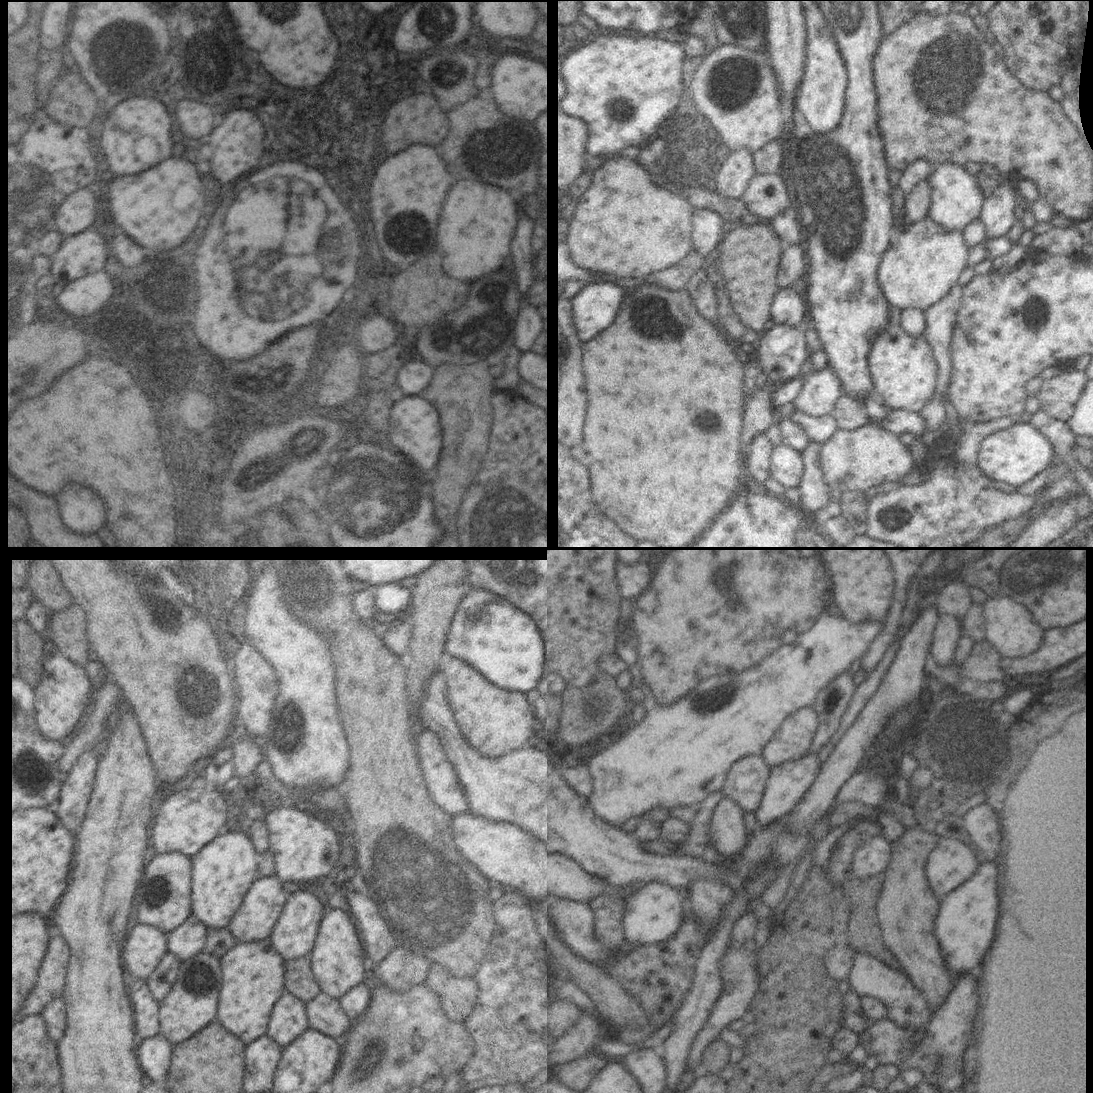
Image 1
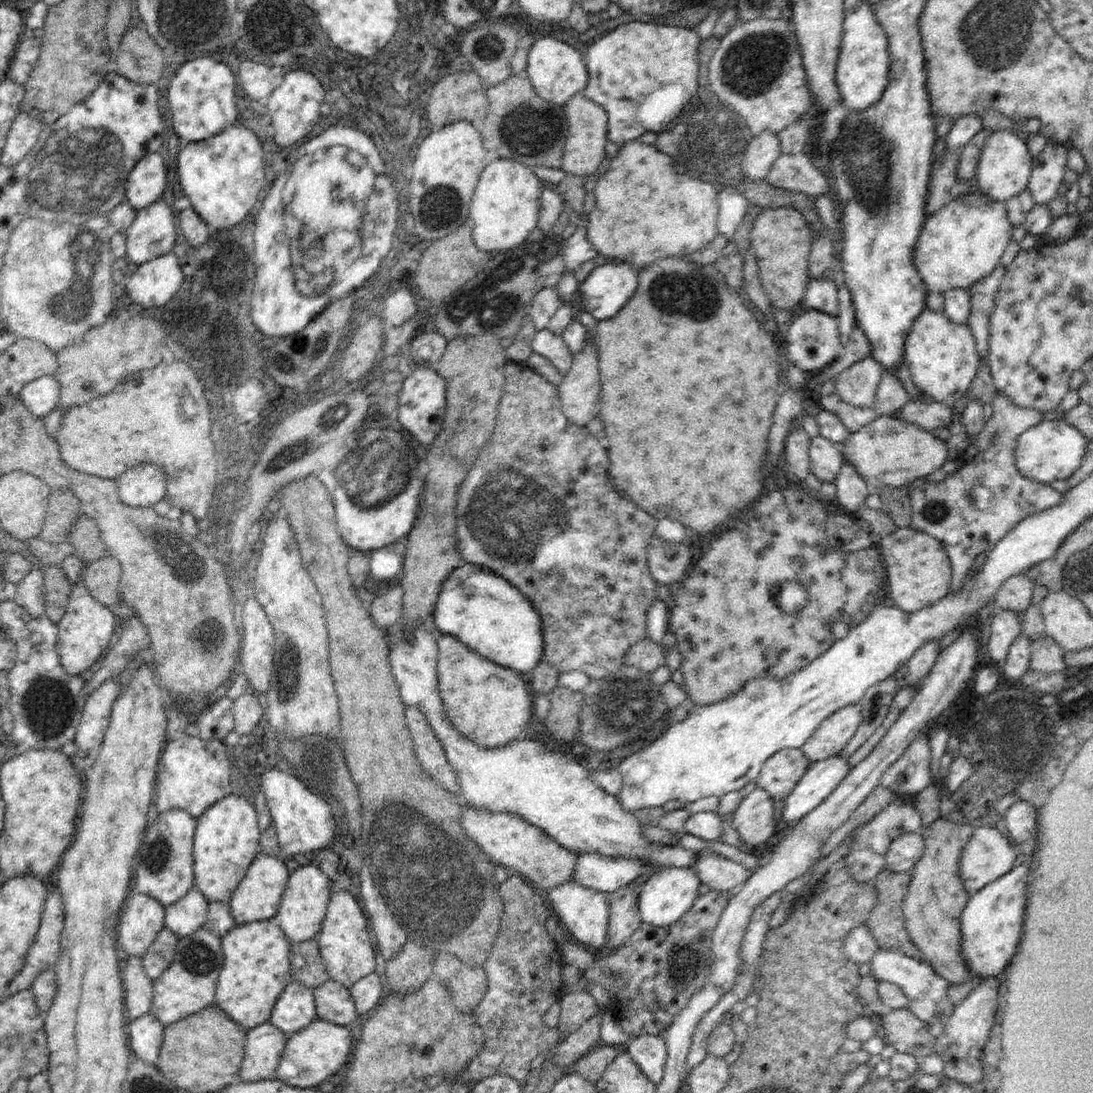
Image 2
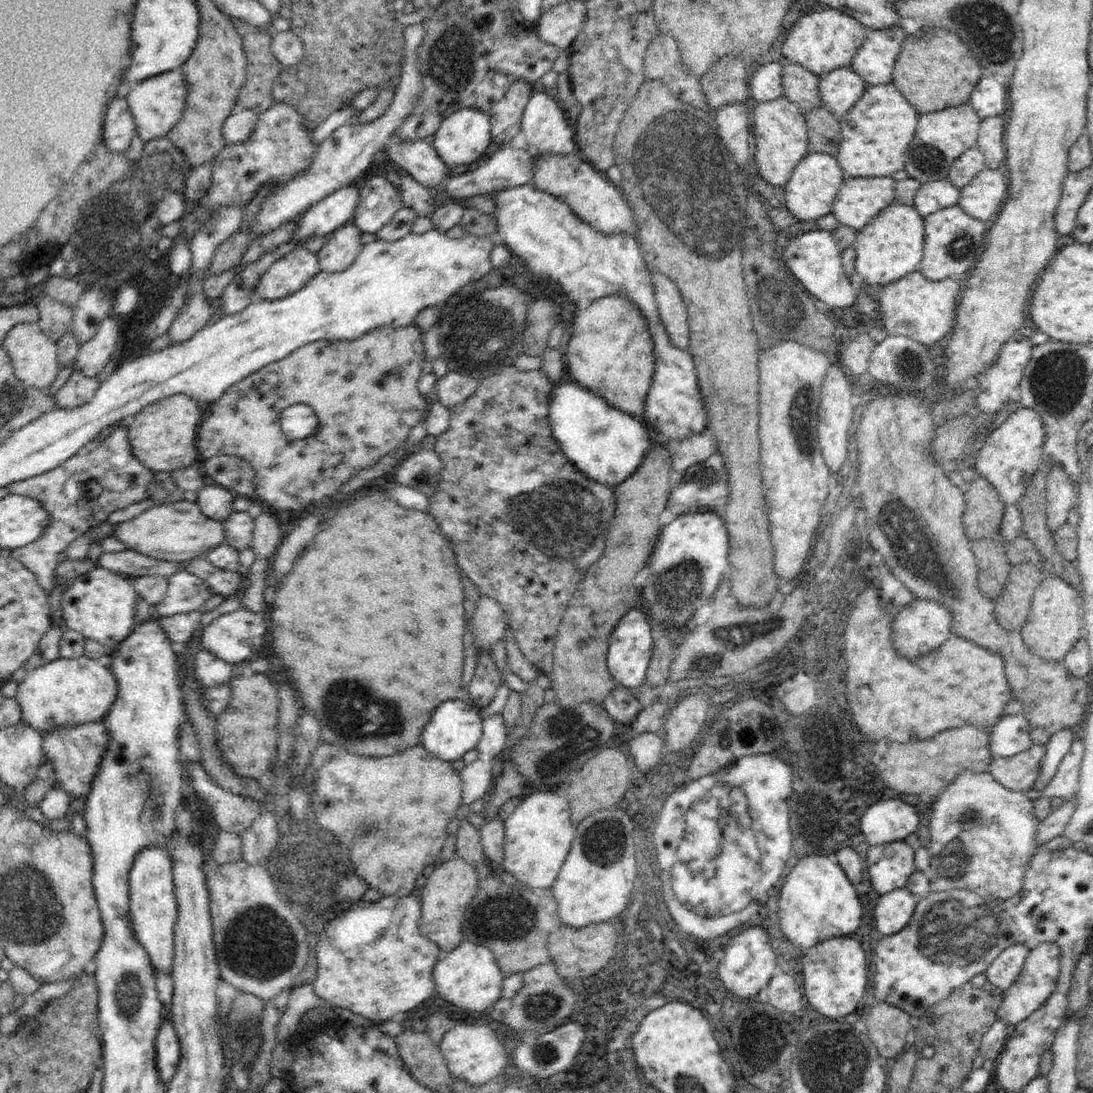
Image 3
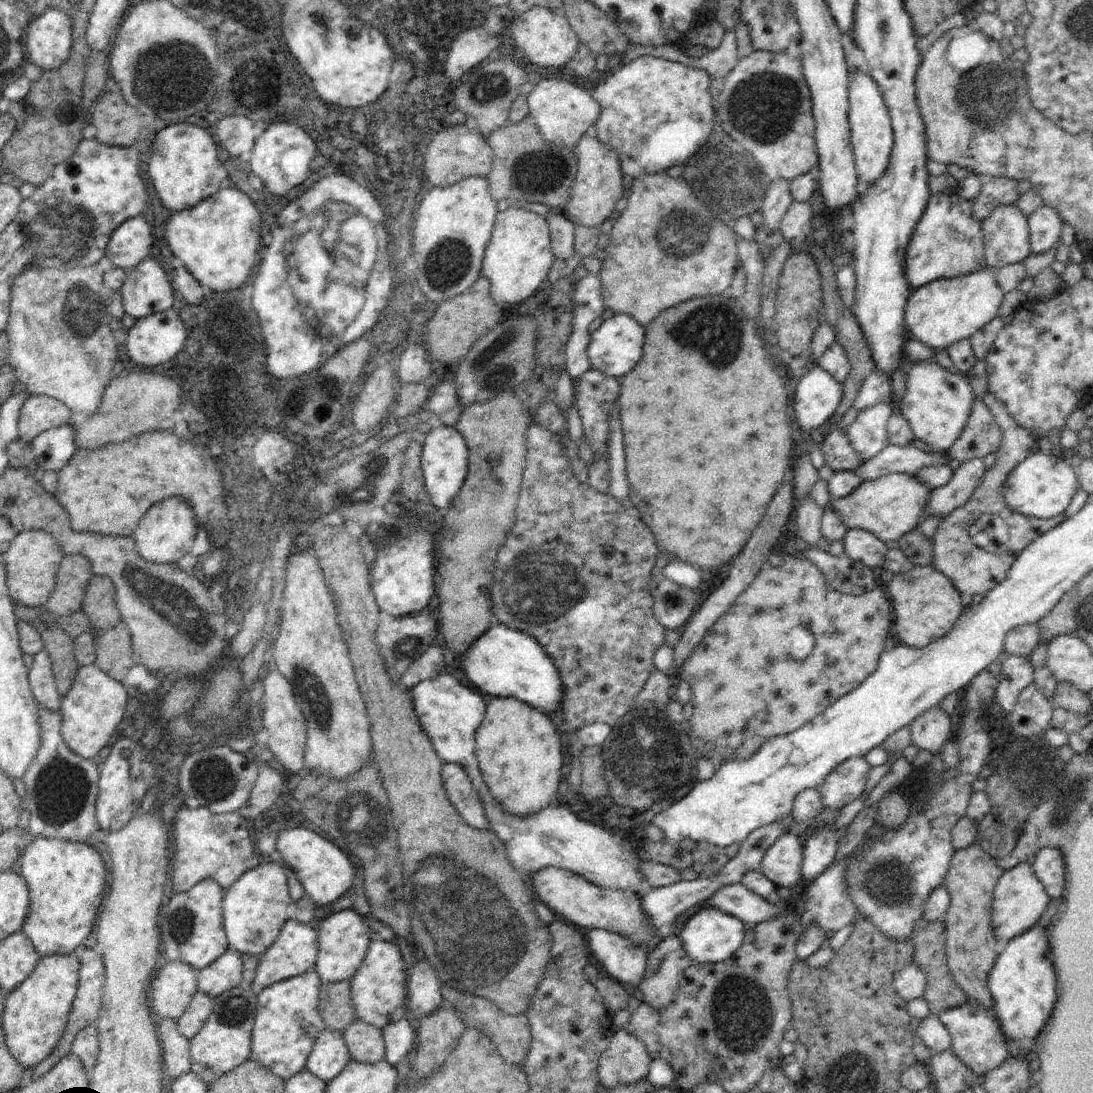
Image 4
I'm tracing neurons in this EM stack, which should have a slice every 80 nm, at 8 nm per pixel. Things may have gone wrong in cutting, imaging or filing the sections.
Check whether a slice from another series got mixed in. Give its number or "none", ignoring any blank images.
none

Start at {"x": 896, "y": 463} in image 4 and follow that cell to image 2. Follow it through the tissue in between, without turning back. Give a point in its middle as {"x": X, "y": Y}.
{"x": 930, "y": 417}

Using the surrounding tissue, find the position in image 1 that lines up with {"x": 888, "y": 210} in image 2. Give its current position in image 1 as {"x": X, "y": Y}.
{"x": 849, "y": 237}

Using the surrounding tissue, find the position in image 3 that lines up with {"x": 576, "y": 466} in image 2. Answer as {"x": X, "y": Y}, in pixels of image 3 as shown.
{"x": 494, "y": 561}

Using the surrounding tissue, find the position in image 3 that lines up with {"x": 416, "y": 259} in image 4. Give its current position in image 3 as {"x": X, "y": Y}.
{"x": 635, "y": 849}

